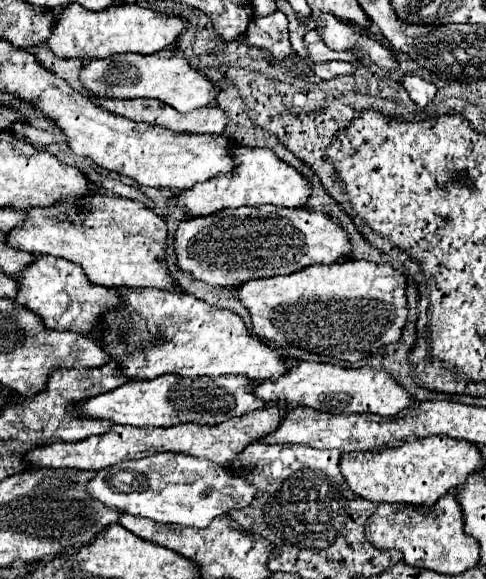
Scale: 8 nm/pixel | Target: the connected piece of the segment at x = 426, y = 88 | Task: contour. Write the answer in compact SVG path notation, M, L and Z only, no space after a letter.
M404 75L402 85L410 93L410 97L416 101L418 107L426 107L436 95L436 85L432 85L430 81L426 81L418 75Z

